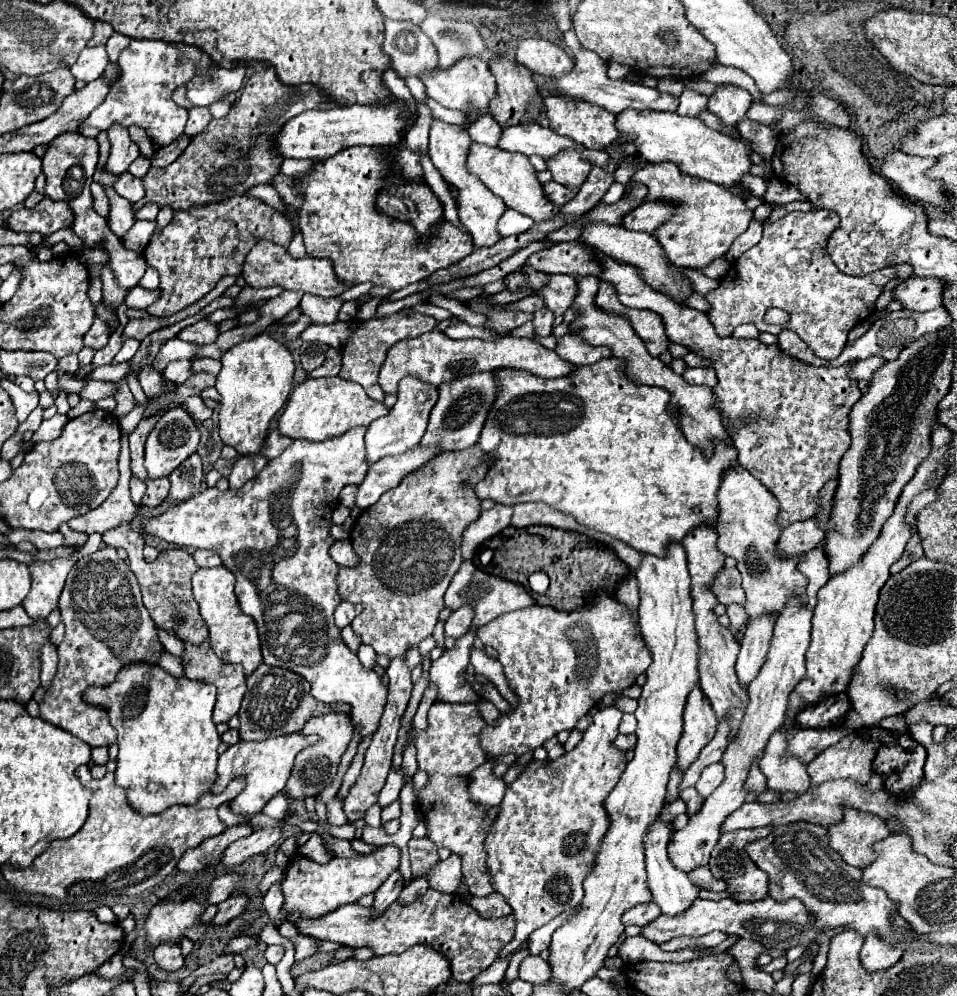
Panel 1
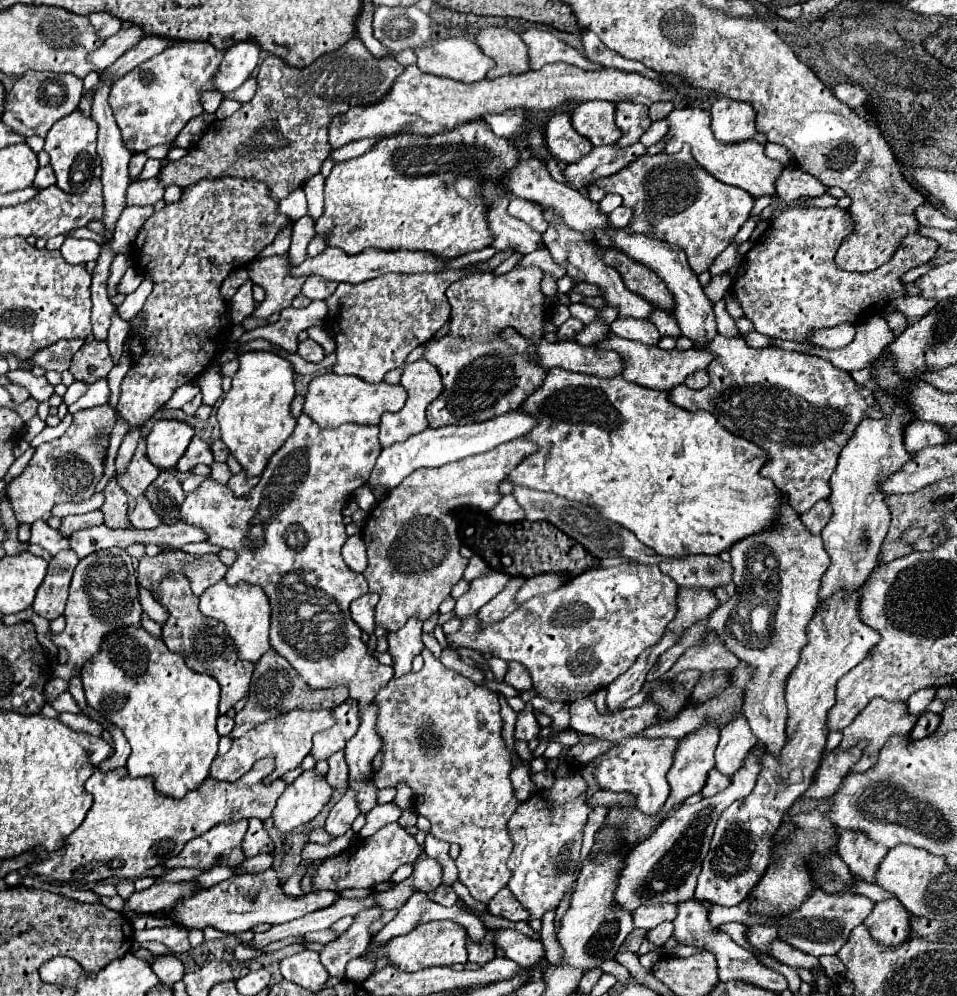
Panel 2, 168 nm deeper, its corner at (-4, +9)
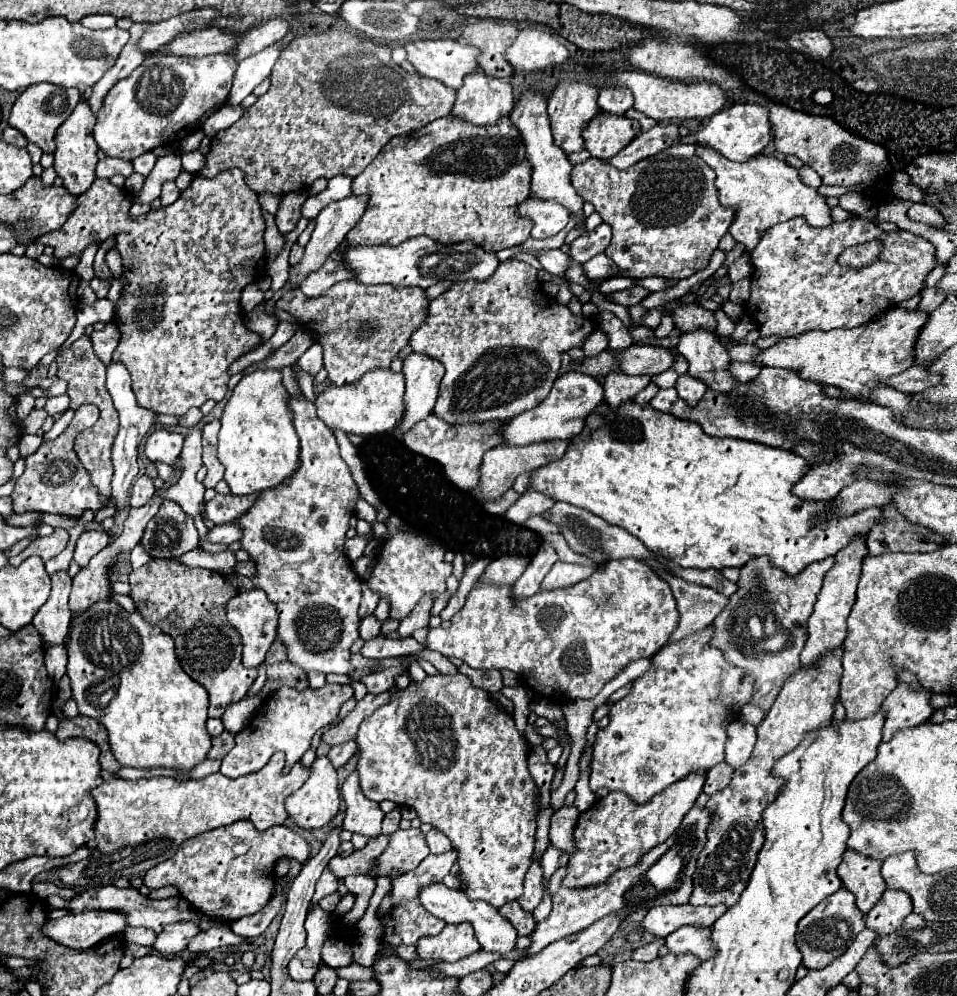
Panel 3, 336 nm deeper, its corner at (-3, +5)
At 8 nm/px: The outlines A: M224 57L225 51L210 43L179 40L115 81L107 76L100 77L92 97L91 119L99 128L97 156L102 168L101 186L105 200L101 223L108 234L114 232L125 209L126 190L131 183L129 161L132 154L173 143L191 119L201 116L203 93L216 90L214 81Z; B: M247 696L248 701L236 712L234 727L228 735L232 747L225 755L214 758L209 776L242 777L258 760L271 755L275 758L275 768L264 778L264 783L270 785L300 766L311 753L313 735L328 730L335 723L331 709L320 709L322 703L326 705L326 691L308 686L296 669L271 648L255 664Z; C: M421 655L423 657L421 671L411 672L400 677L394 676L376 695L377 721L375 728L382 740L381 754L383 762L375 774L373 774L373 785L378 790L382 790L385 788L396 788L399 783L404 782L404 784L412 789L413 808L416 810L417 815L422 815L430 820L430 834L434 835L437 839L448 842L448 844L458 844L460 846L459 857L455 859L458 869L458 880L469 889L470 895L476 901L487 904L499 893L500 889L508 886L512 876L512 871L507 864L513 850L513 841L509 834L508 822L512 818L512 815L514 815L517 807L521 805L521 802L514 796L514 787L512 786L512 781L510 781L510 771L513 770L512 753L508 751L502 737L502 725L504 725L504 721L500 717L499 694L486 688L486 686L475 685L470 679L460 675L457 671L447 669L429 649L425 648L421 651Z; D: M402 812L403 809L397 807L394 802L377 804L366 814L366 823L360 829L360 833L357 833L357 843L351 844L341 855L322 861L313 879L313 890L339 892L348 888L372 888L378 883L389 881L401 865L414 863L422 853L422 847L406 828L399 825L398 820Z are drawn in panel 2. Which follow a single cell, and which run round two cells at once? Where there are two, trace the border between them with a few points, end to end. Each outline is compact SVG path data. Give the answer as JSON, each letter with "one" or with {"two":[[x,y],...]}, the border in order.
{"A":{"two":[[114,81],[107,101],[120,131],[121,142],[132,153]]},"B":{"two":[[320,709],[292,708],[260,722],[232,740]]},"C":"one","D":{"two":[[397,822],[389,822],[370,836],[359,838]]}}

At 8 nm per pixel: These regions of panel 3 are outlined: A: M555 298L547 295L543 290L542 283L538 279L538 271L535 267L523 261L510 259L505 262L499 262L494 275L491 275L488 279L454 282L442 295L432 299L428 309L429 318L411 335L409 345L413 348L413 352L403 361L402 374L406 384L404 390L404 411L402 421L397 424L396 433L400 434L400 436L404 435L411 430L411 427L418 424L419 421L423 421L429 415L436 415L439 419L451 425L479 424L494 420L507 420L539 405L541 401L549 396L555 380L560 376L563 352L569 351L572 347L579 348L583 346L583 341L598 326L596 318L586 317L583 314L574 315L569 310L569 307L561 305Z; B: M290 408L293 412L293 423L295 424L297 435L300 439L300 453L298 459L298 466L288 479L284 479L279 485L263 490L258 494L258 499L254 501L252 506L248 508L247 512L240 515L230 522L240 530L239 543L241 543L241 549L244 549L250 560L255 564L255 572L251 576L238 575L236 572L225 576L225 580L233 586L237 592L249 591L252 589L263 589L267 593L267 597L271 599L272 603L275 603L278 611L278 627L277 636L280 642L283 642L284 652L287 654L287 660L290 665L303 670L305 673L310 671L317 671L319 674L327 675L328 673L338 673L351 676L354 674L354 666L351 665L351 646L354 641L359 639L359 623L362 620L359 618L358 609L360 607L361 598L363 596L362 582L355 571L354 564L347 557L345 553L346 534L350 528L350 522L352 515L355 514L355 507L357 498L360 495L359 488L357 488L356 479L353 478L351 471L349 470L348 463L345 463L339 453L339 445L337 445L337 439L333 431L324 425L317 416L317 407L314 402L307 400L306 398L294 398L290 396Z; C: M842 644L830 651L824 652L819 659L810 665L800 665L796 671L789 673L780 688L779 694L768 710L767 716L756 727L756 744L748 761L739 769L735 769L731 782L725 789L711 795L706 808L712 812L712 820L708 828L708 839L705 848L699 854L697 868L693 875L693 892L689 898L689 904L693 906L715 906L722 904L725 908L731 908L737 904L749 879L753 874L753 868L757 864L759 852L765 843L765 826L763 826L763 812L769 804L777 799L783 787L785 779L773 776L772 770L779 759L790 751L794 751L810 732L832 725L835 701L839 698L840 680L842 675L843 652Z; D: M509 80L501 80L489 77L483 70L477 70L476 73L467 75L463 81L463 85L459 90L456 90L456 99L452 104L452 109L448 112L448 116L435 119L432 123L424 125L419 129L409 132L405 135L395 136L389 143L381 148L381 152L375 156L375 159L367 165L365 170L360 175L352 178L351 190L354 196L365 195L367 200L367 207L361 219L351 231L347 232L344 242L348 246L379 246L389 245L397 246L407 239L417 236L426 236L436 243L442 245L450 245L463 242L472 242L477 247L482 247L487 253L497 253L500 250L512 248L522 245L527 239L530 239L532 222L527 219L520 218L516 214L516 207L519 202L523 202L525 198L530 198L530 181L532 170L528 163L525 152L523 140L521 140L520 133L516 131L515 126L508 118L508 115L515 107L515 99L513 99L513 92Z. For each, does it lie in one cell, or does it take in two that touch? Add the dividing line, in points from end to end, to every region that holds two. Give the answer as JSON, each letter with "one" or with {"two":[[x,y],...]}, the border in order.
{"A":{"two":[[413,352],[431,356],[444,368],[432,414]]},"B":"one","C":"one","D":{"two":[[448,116],[462,118],[475,124],[494,124],[502,117],[507,118]]}}

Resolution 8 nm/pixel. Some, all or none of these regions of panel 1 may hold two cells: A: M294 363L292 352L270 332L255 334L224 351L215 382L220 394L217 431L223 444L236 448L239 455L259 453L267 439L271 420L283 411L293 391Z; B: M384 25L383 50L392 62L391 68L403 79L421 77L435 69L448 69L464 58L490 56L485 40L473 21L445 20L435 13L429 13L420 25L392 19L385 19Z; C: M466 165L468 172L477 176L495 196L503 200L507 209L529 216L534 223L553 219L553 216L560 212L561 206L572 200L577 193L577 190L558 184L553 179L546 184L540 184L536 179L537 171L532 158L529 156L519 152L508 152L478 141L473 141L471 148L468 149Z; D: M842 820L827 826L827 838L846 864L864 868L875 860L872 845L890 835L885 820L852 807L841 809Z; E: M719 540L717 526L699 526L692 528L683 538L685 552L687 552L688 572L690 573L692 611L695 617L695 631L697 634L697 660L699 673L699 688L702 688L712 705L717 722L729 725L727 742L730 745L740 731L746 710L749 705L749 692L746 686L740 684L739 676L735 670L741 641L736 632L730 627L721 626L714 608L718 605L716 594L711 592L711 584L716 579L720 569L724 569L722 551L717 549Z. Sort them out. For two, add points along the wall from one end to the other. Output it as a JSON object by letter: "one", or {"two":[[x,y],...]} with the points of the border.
{"A":"one","B":{"two":[[419,25],[435,48],[438,57],[437,68]]},"C":{"two":[[543,184],[541,186],[543,193],[552,203],[560,207]]},"D":"one","E":"one"}

